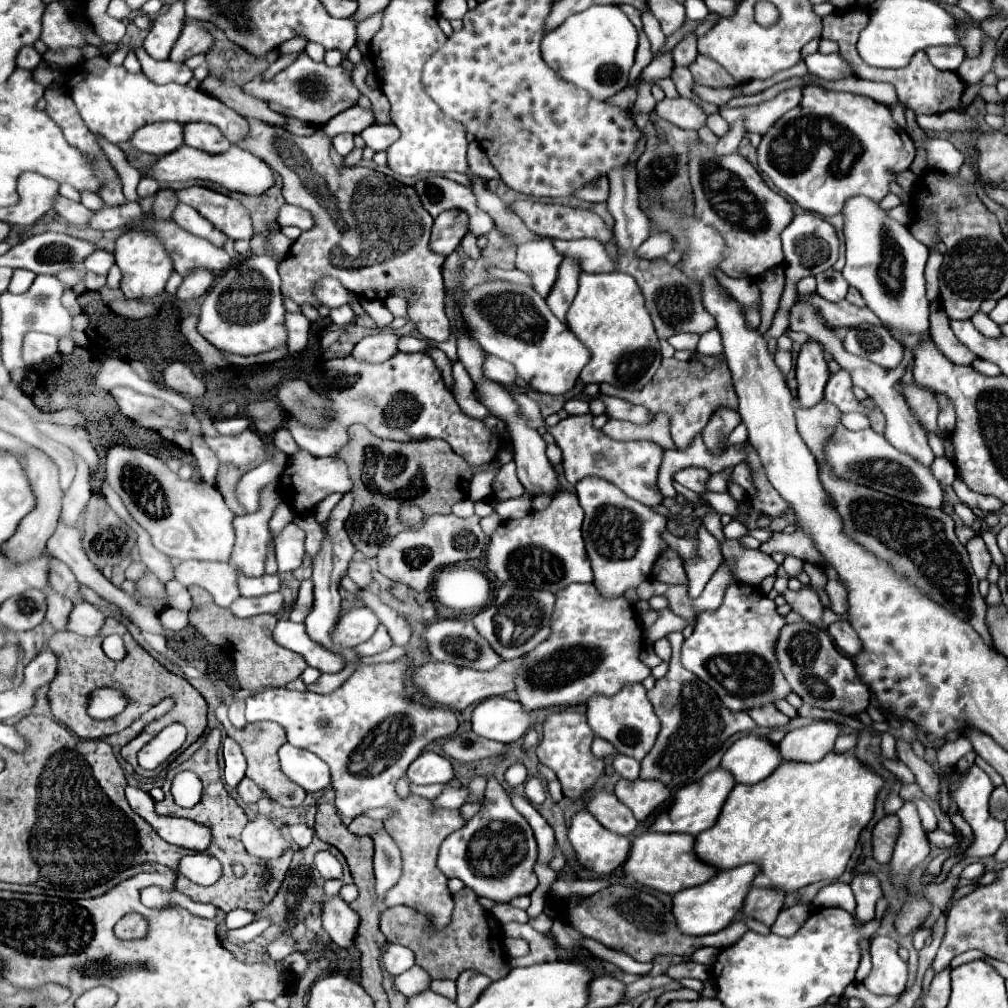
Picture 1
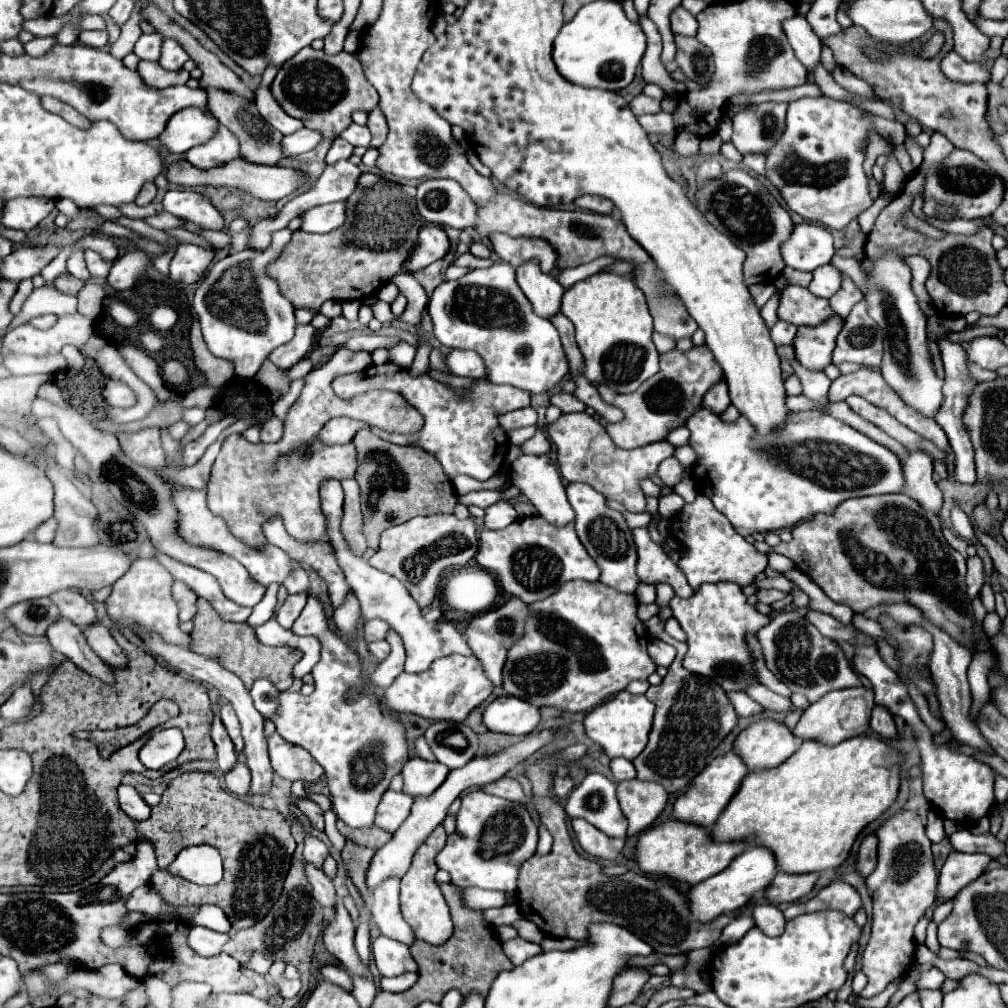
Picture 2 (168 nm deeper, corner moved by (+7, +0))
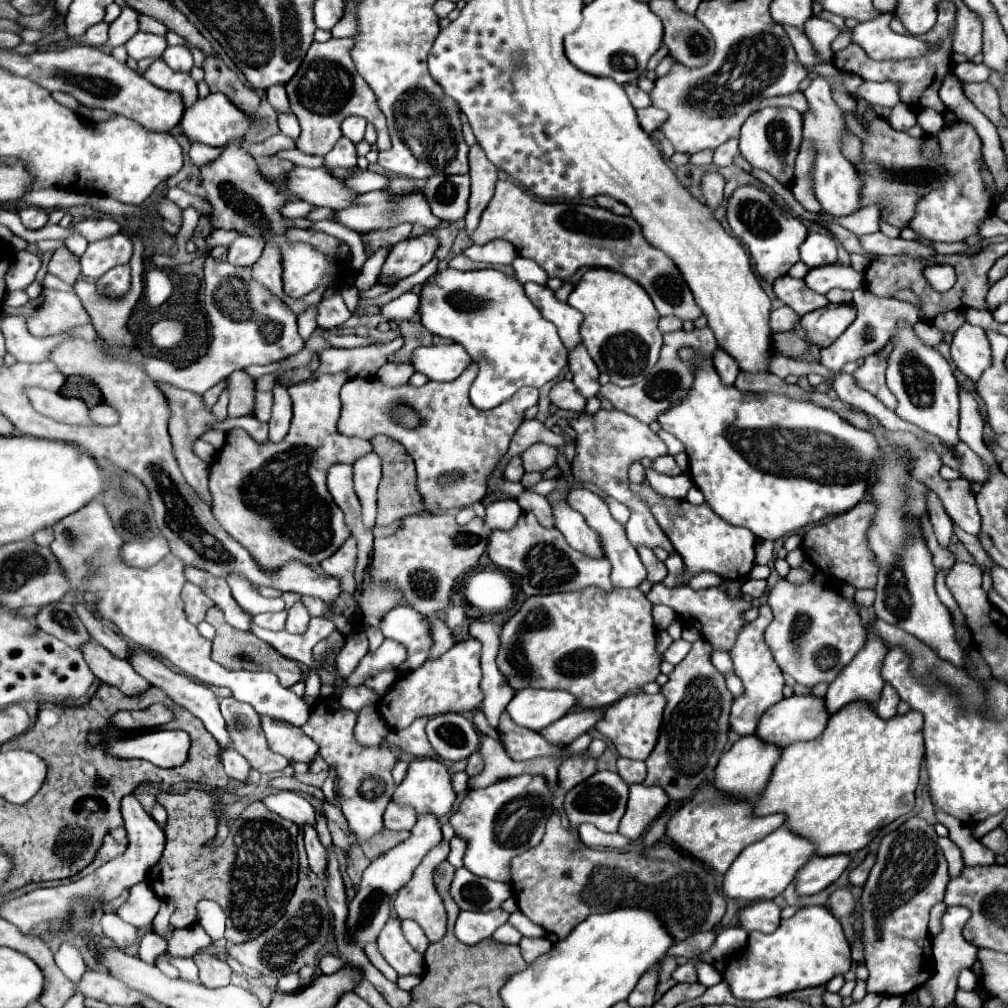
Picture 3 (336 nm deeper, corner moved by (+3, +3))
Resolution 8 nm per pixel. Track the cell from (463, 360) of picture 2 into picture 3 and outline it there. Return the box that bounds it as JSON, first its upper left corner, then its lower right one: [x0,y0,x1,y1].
[412,344,472,382]

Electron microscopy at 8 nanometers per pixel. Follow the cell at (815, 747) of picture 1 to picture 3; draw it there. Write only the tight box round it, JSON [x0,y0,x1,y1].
[824,636,888,714]

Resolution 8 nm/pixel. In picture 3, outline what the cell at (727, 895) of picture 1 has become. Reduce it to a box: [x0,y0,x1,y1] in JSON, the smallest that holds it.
[722,826,814,902]

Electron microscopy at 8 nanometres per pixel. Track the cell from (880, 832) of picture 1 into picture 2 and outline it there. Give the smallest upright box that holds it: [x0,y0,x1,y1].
[856,835,878,877]

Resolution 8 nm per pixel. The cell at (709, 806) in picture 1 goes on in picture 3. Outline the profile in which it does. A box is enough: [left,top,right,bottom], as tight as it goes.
[712,734,780,800]

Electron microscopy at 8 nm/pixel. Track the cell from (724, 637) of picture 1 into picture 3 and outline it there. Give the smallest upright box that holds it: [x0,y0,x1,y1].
[648,584,750,652]

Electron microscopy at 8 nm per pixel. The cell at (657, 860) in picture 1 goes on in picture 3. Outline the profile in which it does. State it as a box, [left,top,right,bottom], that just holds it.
[666,784,784,874]

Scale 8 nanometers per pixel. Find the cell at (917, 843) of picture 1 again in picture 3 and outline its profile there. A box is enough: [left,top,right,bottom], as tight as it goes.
[862,816,948,996]

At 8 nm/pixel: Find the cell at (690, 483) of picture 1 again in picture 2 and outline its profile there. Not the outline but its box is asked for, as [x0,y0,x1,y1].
[658,457,684,487]

